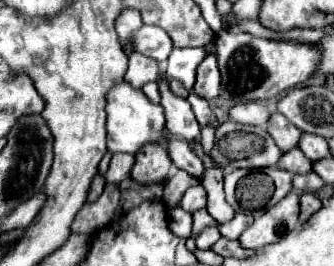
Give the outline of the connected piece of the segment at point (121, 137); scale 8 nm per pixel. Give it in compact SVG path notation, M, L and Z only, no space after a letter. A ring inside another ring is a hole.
M119 80L109 92L107 92L107 150L109 152L127 152L135 154L143 144L147 142L159 142L165 146L165 116L163 108L159 104L153 104L141 88L131 86L125 80Z

